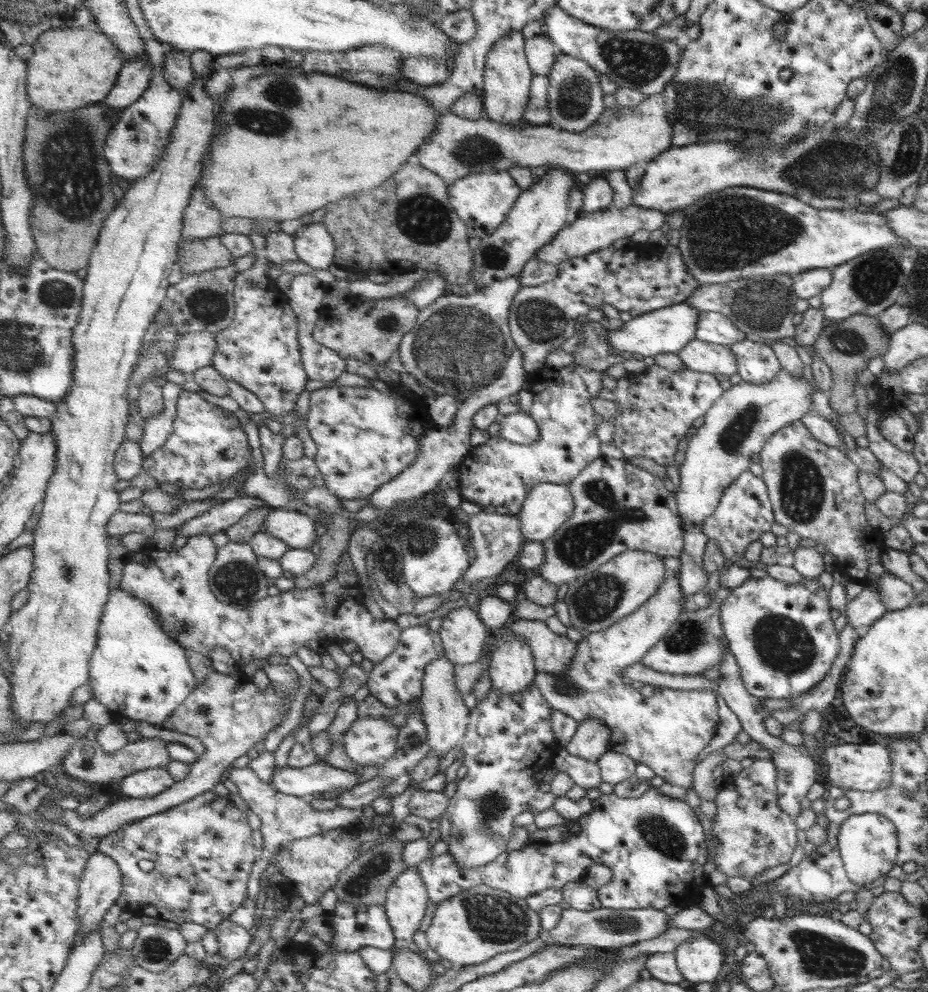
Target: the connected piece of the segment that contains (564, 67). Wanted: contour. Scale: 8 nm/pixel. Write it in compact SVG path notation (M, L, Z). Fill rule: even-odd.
M561 56L553 68L551 74L551 118L553 124L559 130L569 130L569 132L581 132L587 130L593 122L597 122L597 118L601 118L601 114L605 112L603 106L603 94L597 86L597 74L593 72L593 68L589 68L585 62L571 58L571 56Z

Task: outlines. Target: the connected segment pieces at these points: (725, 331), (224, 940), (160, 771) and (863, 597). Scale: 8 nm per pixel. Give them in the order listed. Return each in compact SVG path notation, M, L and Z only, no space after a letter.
M701 312L695 332L697 332L695 340L723 344L723 346L731 346L735 342L745 340L745 332L735 328L725 316L717 312Z
M223 922L217 928L217 940L219 940L219 956L223 966L235 960L245 958L247 948L251 946L253 932L241 928L235 922Z
M157 768L157 770L143 770L135 772L123 780L119 780L119 792L125 798L157 798L165 794L165 790L171 790L175 786L175 778L169 774L167 768Z
M865 588L863 592L859 592L857 598L845 606L845 616L849 624L853 624L855 628L877 622L881 616L885 616L885 612L887 608L881 604L879 590L873 592L871 588Z

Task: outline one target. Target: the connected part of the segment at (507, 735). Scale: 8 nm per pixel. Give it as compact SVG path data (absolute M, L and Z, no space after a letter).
M533 684L519 698L499 694L493 688L489 698L471 712L469 732L461 748L465 750L463 764L469 772L459 780L457 794L451 798L451 808L439 820L441 830L437 834L441 834L439 840L447 844L453 860L461 868L473 870L489 866L505 854L513 838L515 818L521 812L539 816L555 806L557 796L553 792L541 792L537 774L551 768L553 756L563 746L557 742L553 728L553 706L537 684Z

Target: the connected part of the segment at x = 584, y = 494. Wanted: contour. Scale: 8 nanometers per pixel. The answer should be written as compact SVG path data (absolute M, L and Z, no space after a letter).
M601 456L585 466L585 470L581 470L581 474L569 482L569 490L575 500L575 514L561 530L557 530L553 538L545 542L549 562L537 572L555 586L571 584L573 580L581 580L585 574L595 574L599 566L605 566L609 560L617 558L617 554L625 554L625 550L641 550L659 558L679 558L683 554L683 532L677 512L677 498L673 492L663 488L661 480L647 474L645 470L631 466L623 458L615 460Z

